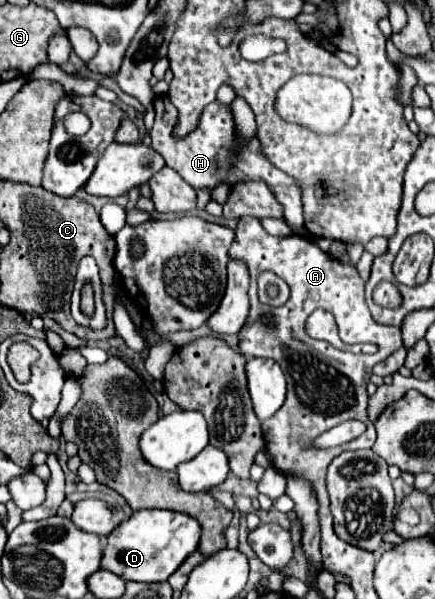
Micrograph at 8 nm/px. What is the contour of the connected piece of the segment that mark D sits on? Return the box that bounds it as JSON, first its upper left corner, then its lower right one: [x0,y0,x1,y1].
[101,509,201,583]

